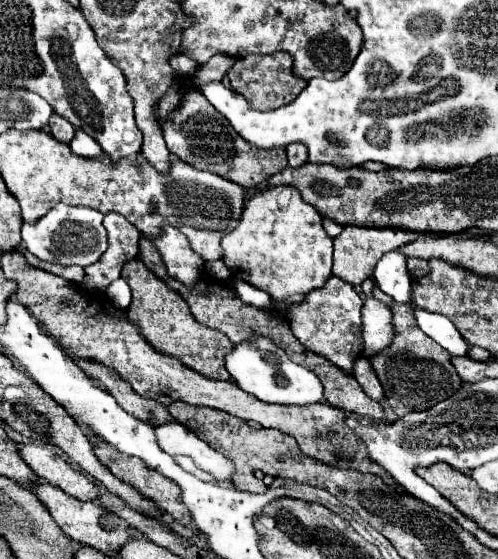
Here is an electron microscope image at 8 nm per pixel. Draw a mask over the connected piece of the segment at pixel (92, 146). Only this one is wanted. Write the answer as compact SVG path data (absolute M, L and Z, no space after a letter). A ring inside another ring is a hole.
M77 131L77 133L75 133L75 137L73 137L73 141L69 143L69 147L71 147L71 151L73 151L75 155L87 157L87 159L97 159L97 157L103 153L101 147L99 147L99 143L97 143L93 137L89 137L87 133L83 133L83 131Z

